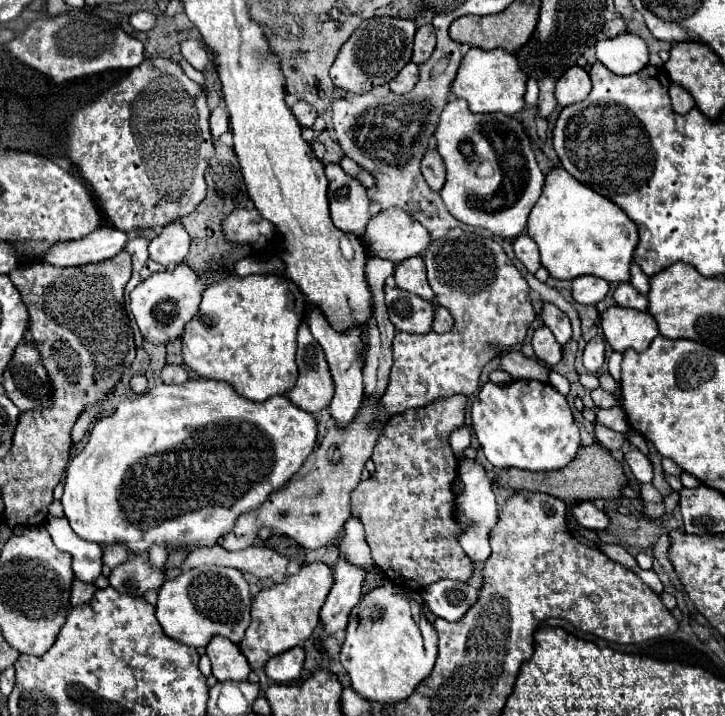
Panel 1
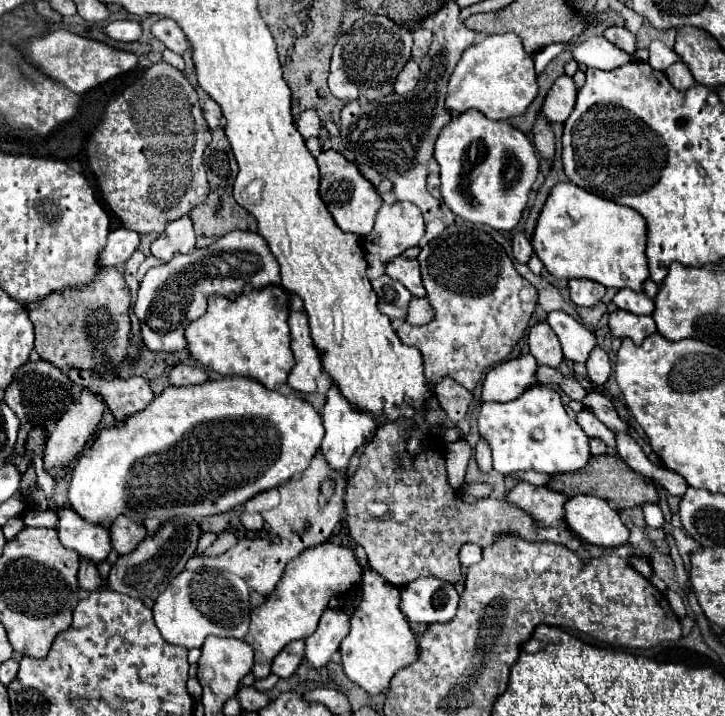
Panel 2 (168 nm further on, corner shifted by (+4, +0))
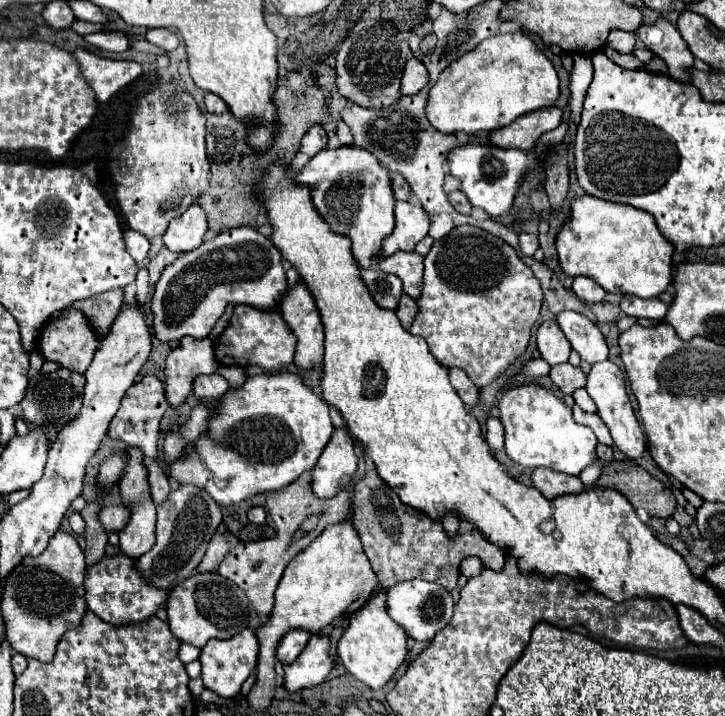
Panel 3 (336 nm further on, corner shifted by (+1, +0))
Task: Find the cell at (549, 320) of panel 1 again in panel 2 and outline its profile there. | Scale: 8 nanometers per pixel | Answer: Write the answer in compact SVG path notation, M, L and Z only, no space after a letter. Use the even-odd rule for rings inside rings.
M549 312L547 322L557 334L561 348L563 348L563 356L567 360L585 362L593 346L597 346L595 336L583 324L579 324L573 316L565 312Z

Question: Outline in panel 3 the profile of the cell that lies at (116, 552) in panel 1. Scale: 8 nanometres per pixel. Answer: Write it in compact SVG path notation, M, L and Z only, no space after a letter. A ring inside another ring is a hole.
M128 446L128 466L120 480L120 494L122 502L132 508L132 518L126 528L120 532L120 550L132 558L140 558L156 544L156 506L150 500L150 486L148 486L148 470L144 466L144 454L136 446Z

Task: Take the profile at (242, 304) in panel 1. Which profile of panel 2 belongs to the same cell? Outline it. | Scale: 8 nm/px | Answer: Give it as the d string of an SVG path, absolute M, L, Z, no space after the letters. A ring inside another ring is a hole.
M245 284L237 298L209 296L207 312L193 320L185 328L187 348L195 362L223 374L223 376L245 376L257 380L267 390L287 382L293 370L293 354L289 348L289 304L291 294L283 286L253 288Z

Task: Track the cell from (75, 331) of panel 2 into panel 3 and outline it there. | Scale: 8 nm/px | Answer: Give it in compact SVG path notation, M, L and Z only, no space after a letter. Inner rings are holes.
M118 288L118 290L102 292L88 300L78 300L78 304L76 306L72 304L72 308L84 312L90 324L94 324L94 328L98 330L98 334L104 336L104 332L108 330L108 324L112 324L112 320L116 318L116 312L120 312L122 302L124 302L124 294Z

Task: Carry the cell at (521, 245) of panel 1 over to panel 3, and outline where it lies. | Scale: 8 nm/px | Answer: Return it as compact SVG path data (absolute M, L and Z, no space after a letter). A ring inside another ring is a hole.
M520 234L520 250L524 256L532 256L538 250L538 236L536 234Z

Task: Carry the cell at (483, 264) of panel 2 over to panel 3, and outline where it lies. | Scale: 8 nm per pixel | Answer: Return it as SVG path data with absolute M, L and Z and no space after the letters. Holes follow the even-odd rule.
M456 226L448 236L434 242L424 258L424 288L418 298L418 314L410 332L426 340L430 352L442 366L462 368L478 388L484 388L500 378L516 358L526 352L532 326L540 316L540 306L540 282L512 246L476 226Z

